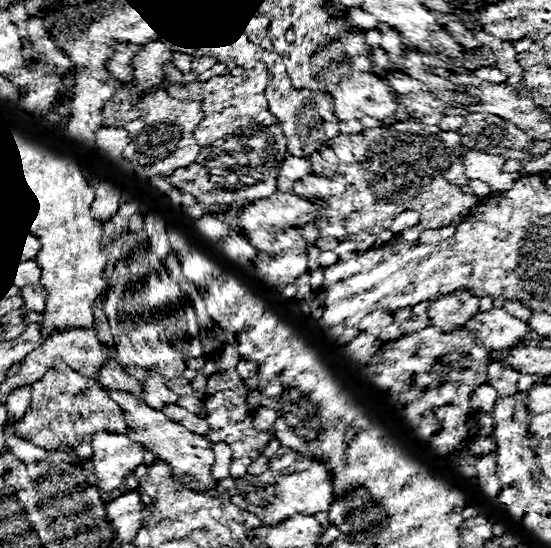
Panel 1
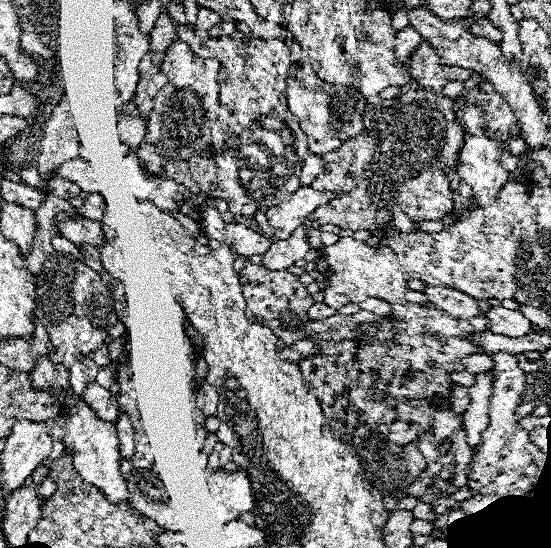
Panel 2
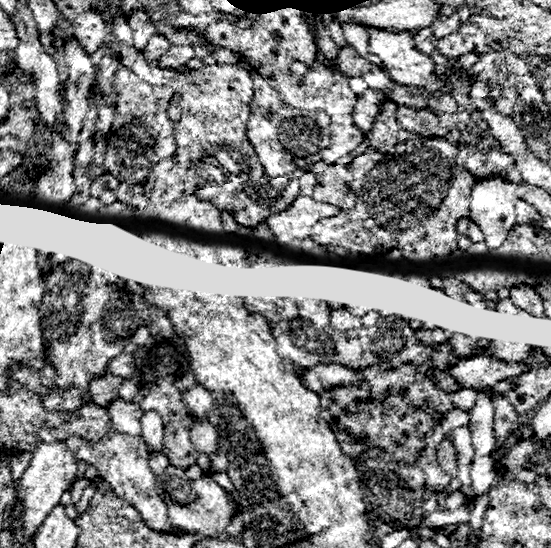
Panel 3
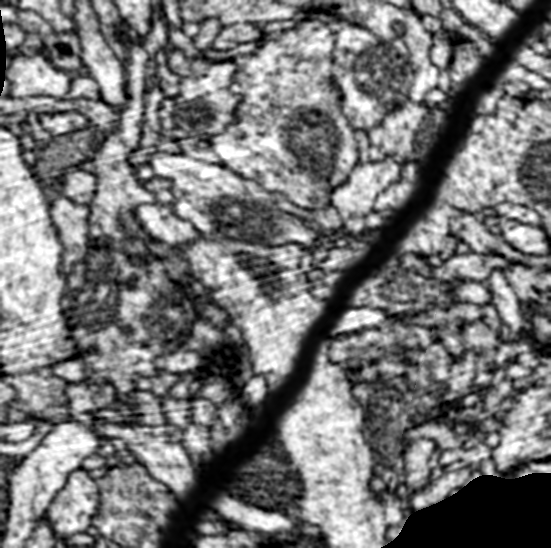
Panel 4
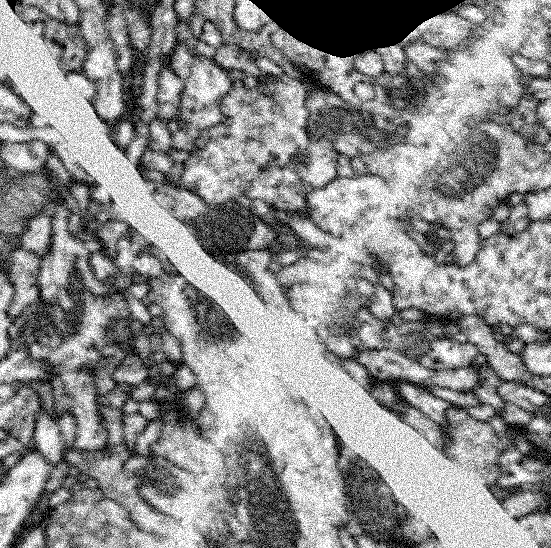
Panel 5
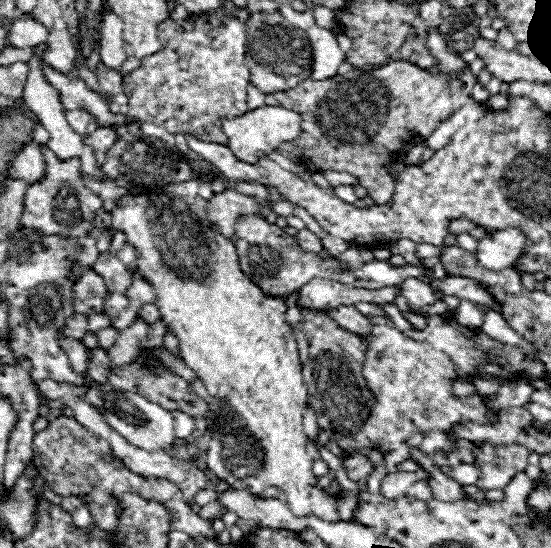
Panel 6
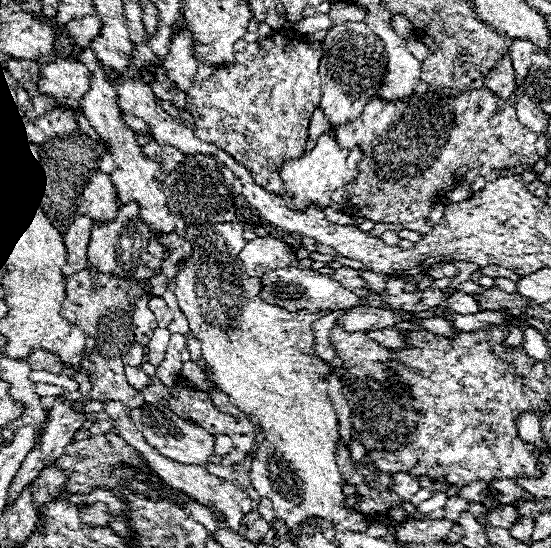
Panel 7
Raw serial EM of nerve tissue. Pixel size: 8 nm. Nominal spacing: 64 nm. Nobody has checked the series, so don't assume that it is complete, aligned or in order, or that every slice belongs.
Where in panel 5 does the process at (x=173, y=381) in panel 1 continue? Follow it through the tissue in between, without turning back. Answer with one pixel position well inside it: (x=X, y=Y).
(x=131, y=372)

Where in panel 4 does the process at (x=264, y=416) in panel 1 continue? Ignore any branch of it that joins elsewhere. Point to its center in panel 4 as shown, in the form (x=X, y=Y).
(x=255, y=392)

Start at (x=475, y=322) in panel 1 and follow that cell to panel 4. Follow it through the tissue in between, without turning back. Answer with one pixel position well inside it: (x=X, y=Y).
(x=524, y=239)

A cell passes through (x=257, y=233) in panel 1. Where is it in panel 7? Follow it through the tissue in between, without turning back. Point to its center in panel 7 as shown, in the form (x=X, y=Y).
(x=312, y=182)

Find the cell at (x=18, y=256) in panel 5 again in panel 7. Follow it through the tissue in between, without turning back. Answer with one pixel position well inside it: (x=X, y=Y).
(x=76, y=239)

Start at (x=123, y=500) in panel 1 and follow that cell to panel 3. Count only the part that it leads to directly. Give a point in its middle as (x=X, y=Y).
(x=55, y=541)

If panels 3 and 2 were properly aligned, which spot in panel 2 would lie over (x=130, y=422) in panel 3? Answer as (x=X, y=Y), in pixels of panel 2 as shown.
(x=105, y=411)

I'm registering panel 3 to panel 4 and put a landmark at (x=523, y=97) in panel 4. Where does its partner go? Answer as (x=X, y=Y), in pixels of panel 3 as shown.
(x=535, y=228)

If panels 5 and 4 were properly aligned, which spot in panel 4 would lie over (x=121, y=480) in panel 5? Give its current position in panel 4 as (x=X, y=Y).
(x=166, y=461)

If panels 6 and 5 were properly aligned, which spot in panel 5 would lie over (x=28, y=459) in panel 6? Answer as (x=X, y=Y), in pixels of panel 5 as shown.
(x=37, y=531)

